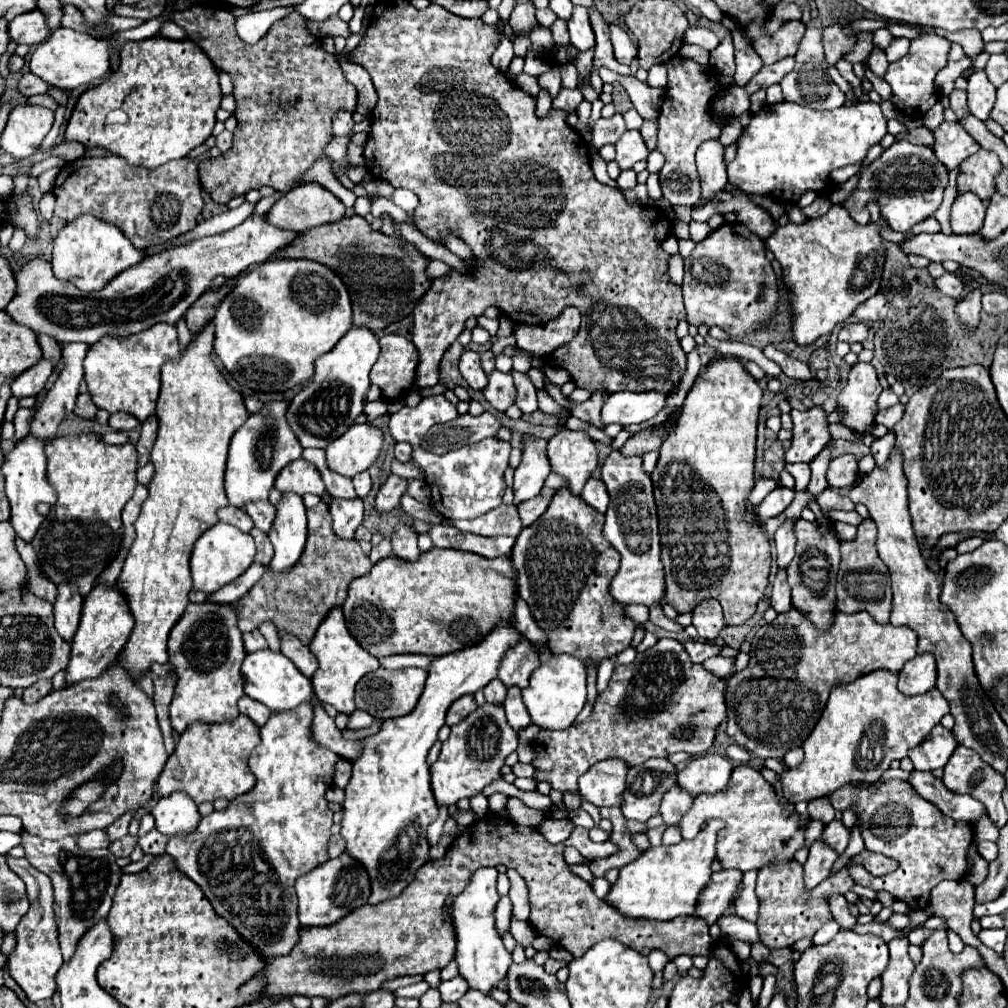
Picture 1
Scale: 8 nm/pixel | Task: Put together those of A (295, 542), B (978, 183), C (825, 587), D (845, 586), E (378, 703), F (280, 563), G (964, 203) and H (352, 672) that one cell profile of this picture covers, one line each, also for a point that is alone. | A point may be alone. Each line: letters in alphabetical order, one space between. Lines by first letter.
A F
B
C
D
E
G
H

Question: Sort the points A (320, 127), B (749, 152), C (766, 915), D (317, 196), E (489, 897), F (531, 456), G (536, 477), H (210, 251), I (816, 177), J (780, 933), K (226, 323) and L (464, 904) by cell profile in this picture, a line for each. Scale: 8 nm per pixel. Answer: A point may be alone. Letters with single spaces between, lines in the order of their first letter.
A
B I
C J
D
E L
F G
H
K

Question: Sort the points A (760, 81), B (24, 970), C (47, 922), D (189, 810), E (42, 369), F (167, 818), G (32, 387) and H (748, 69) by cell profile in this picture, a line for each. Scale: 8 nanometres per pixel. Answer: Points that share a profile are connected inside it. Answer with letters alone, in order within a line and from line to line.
A
B C
D F
E G
H

